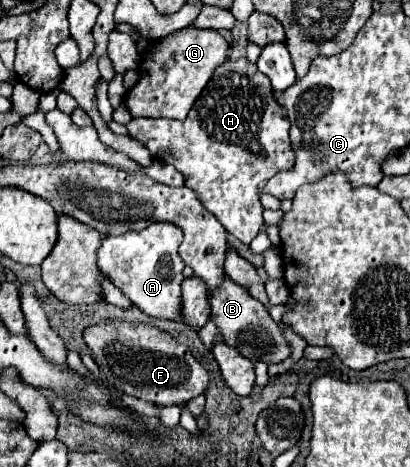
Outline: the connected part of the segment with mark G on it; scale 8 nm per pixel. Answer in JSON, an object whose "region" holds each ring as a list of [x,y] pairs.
{"region":[[[190,23],[184,29],[152,41],[148,51],[140,55],[140,79],[130,91],[126,91],[124,105],[132,117],[186,119],[196,97],[210,81],[216,67],[228,59],[230,45],[216,29],[198,29],[194,23]]]}

